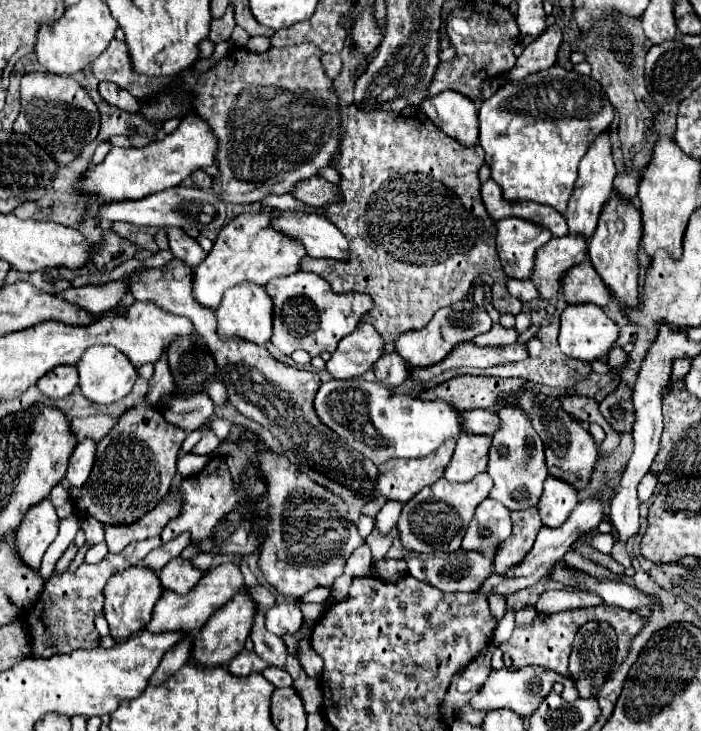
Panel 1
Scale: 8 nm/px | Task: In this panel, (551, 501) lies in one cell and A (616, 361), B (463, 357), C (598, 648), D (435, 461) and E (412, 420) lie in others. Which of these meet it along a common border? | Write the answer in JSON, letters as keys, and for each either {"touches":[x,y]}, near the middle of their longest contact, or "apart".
{"A":"apart","B":"apart","C":"apart","D":"apart","E":"apart"}

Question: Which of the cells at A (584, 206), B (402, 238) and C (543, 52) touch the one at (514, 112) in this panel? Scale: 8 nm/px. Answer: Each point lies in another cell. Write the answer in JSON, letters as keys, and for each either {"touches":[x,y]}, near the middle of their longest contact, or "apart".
{"A":{"touches":[578,167]},"B":{"touches":[483,151]},"C":{"touches":[531,73]}}

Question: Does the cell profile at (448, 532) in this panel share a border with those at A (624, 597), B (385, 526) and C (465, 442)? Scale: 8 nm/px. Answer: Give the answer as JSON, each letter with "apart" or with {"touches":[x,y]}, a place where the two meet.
{"A":"apart","B":{"touches":[399,514]},"C":{"touches":[466,481]}}

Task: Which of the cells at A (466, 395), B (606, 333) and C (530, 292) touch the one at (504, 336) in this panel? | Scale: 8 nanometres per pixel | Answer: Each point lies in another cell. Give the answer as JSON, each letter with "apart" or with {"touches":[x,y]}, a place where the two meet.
{"A":"apart","B":"apart","C":"apart"}

